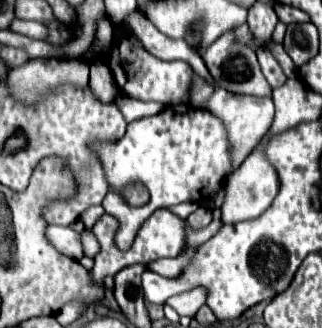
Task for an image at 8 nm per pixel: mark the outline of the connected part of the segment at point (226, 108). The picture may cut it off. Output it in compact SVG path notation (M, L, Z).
M216 88L214 94L200 108L210 110L210 114L222 118L222 124L226 126L226 134L230 134L230 144L234 146L234 166L232 166L230 174L238 168L238 164L244 162L244 158L262 140L262 136L268 132L268 128L272 124L272 118L274 118L274 102L272 102L272 98L232 94L232 92L222 90L222 88Z

